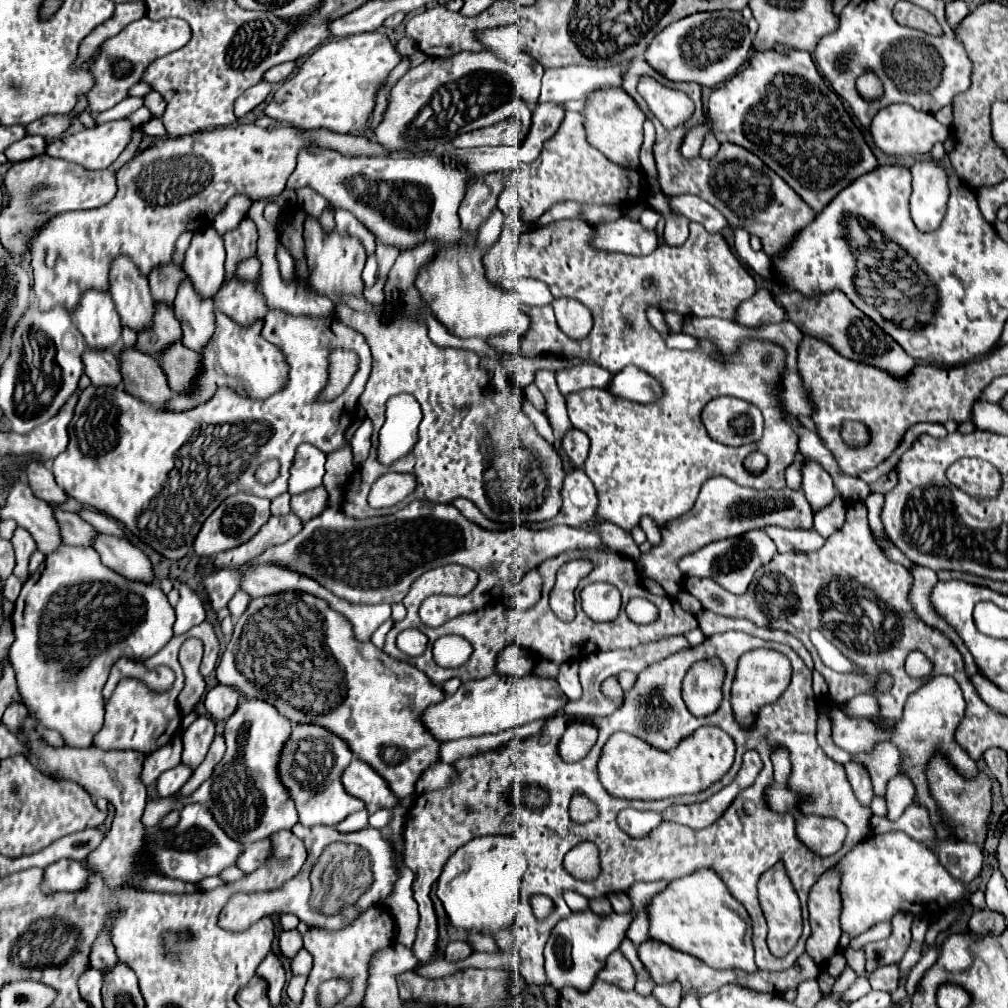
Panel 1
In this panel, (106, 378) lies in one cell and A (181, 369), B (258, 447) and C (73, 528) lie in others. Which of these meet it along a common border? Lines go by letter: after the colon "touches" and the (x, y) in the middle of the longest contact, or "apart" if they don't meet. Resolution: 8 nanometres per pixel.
A: apart
B: touches (105, 385)
C: apart

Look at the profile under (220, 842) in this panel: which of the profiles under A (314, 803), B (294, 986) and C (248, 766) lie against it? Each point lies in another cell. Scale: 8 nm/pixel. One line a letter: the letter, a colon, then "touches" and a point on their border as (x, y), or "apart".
A: apart
B: apart
C: touches (213, 820)

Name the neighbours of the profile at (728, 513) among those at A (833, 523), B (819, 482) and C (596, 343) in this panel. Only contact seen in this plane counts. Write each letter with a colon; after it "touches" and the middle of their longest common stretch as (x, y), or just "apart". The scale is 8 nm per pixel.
A: touches (812, 519)
B: touches (807, 500)
C: touches (731, 480)

